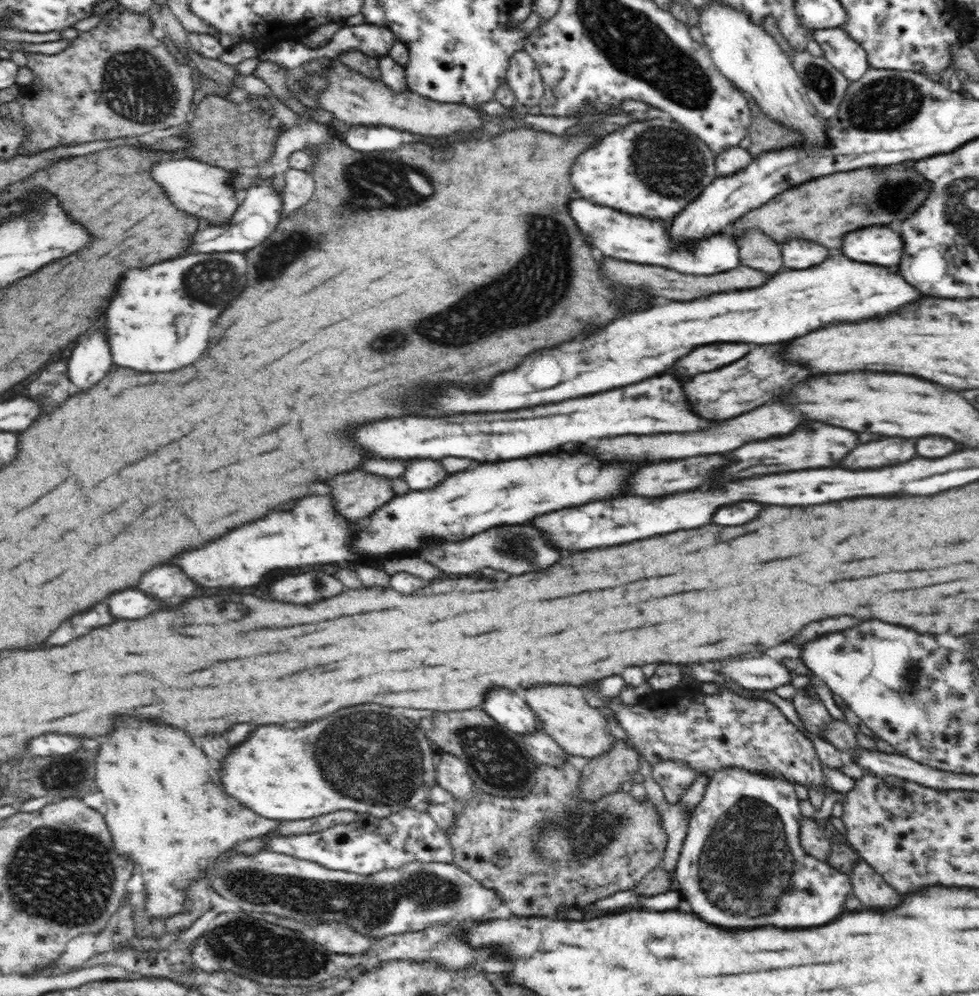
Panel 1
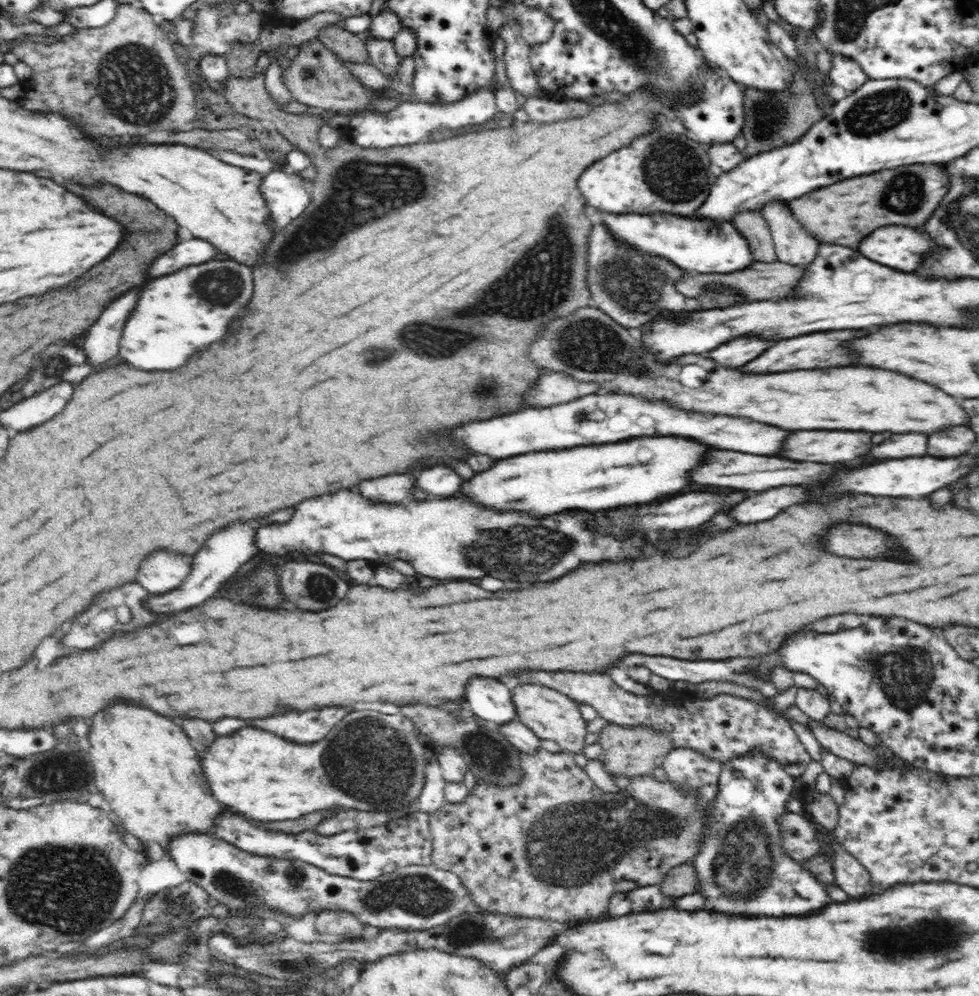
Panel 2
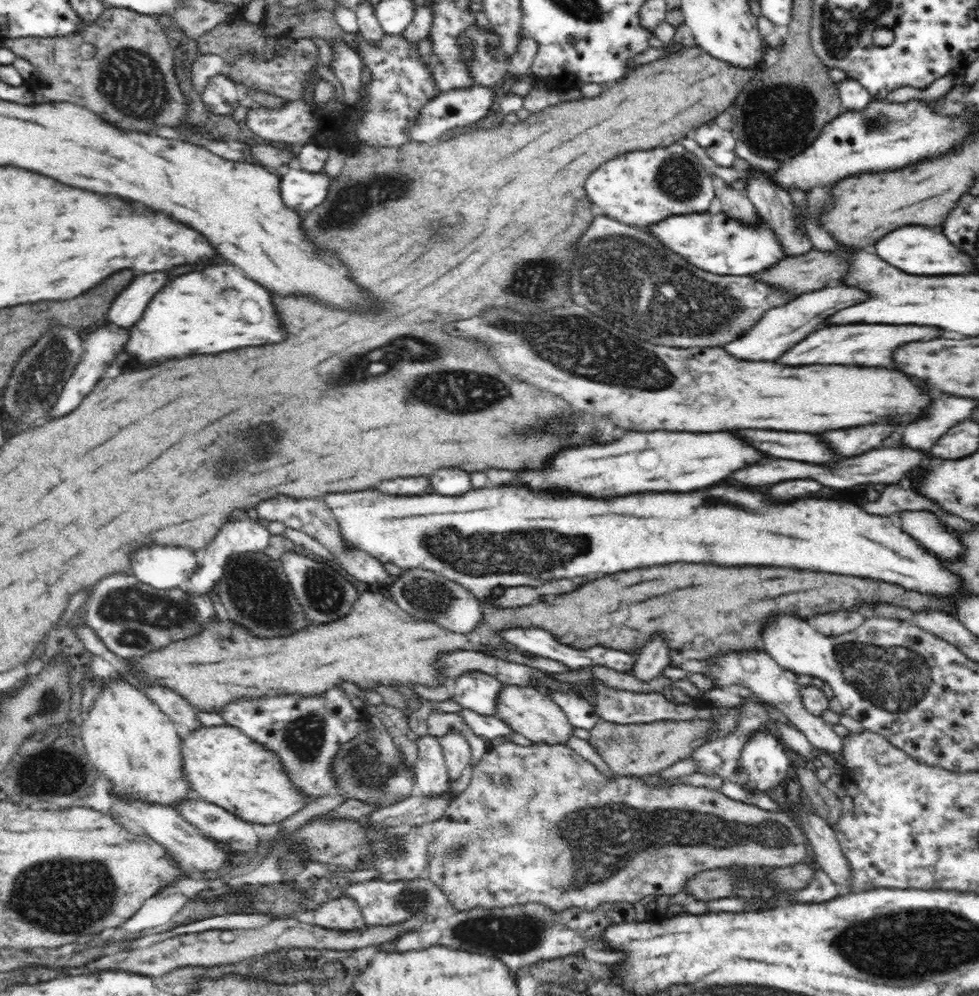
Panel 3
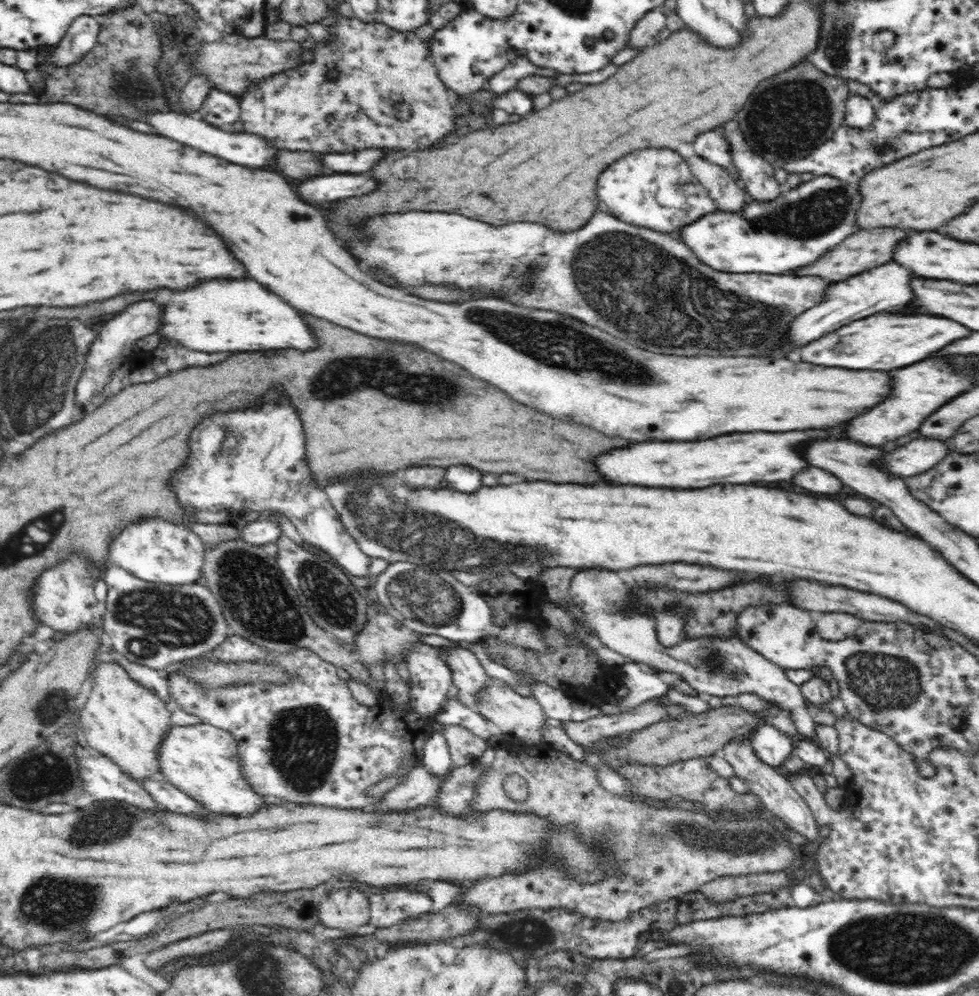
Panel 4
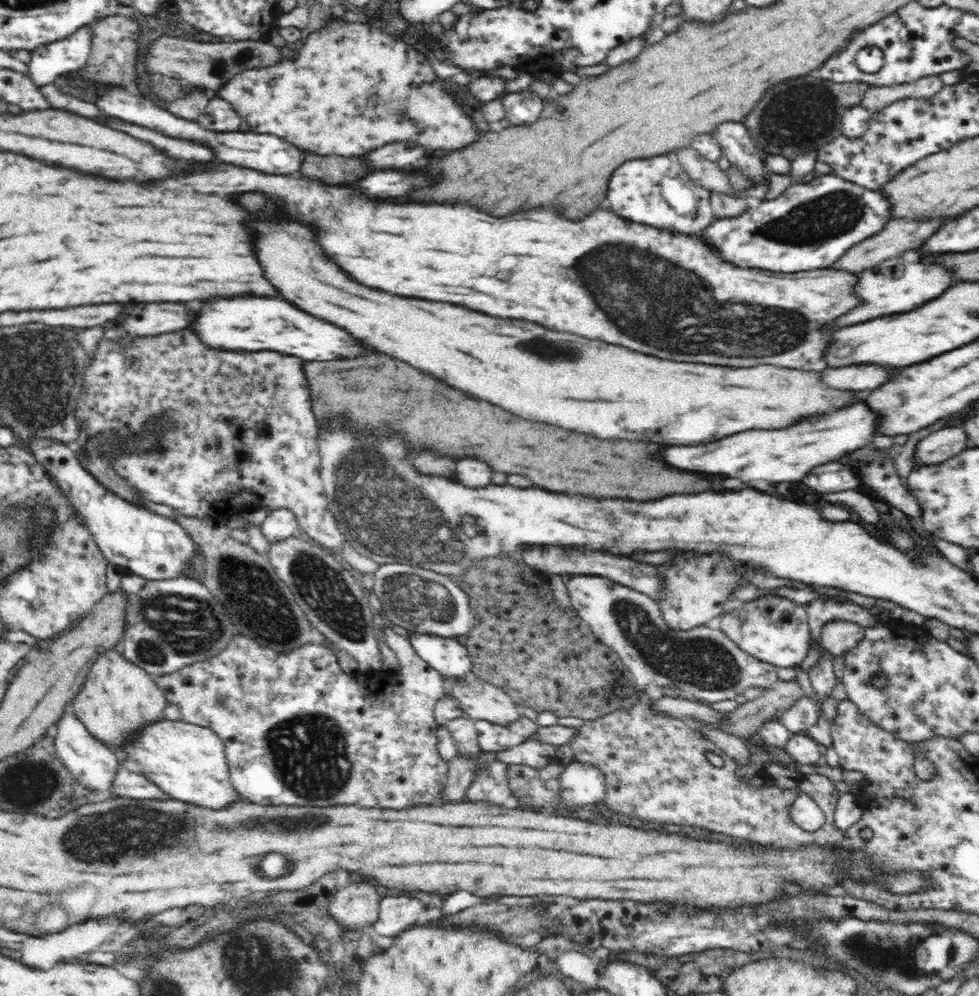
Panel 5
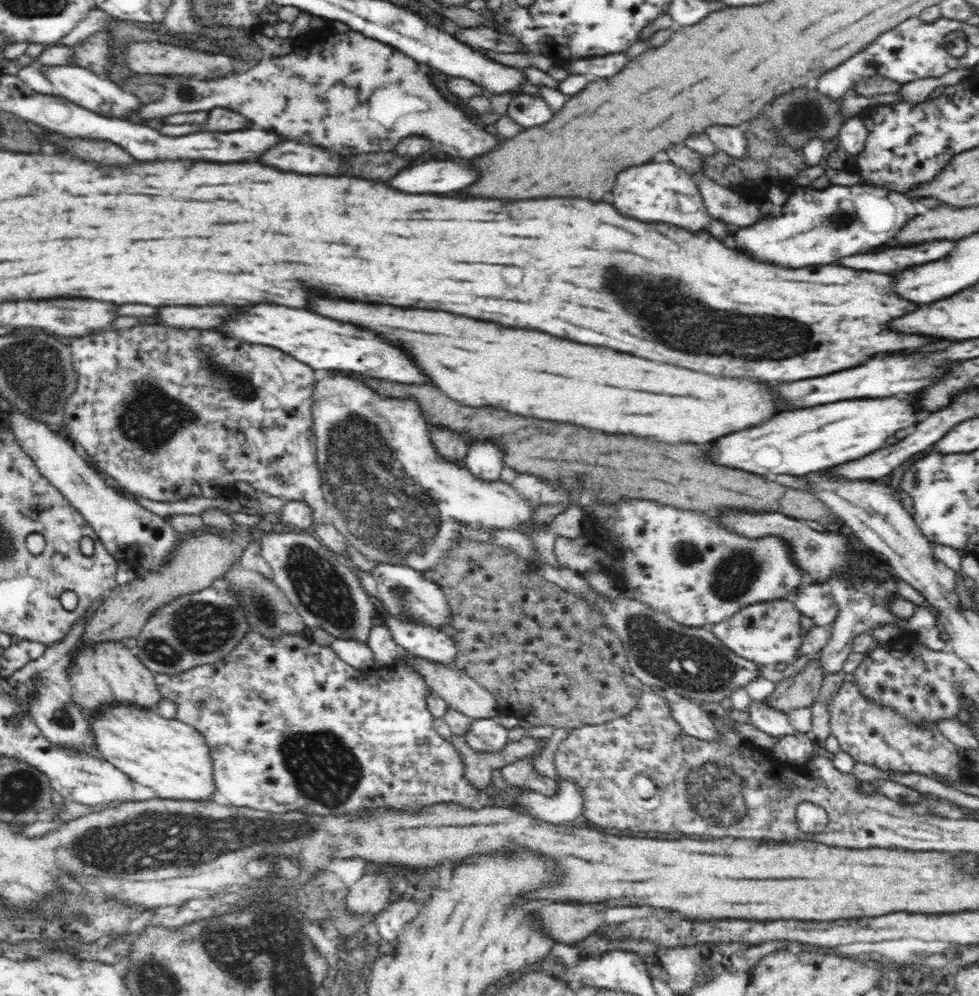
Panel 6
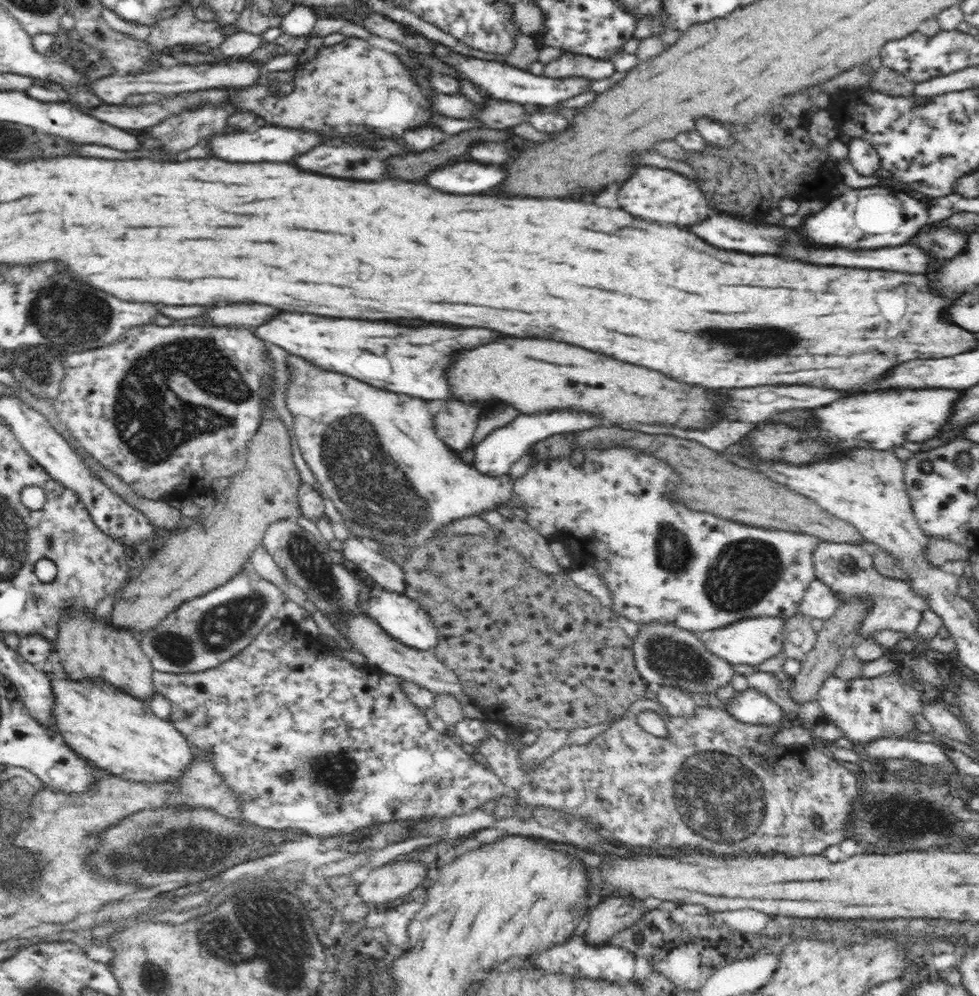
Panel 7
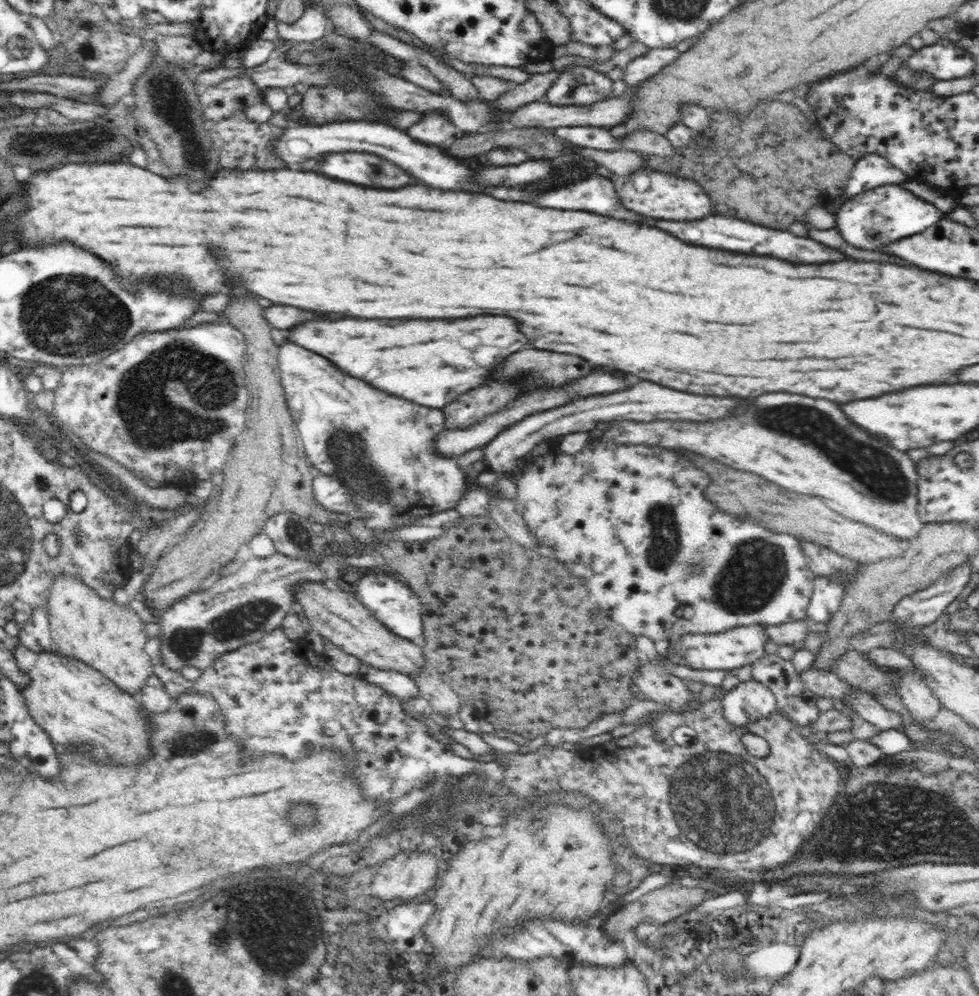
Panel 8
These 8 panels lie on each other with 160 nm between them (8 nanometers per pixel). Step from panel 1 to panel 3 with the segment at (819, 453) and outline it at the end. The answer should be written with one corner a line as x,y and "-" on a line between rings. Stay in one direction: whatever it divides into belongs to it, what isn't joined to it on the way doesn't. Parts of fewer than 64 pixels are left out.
878,422
878,424
866,424
858,428
842,428
834,432
826,432
820,438
834,448
840,456
858,456
868,450
874,450
882,444
884,438
892,432
894,424
890,422

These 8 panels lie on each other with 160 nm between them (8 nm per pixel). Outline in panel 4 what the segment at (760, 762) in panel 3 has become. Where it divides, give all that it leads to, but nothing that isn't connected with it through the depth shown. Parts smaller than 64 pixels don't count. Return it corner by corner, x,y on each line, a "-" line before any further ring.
768,723
762,724
754,730
748,739
752,744
755,756
774,768
782,766
795,748
793,740
784,731
780,731
779,728

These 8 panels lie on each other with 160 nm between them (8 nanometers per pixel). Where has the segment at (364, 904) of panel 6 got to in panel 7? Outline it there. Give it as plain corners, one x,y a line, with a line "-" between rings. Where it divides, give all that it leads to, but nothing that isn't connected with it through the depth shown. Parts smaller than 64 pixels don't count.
389,862
370,871
366,886
360,884
360,896
370,902
384,904
404,894
410,894
422,884
424,878
426,866
422,862

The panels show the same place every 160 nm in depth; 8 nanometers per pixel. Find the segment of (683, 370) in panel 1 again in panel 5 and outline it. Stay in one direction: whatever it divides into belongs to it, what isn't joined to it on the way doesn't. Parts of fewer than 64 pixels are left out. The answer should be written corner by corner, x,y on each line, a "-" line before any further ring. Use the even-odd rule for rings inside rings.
898,258
886,260
882,264
878,264
876,268
864,270
860,274
860,282
854,288
856,294
864,300
862,306
858,306
856,310
848,312
846,316
838,318
838,328
842,326
852,326
852,324
860,324
878,316
886,316
886,314
894,314
894,312
910,312
910,308
922,306
934,298
938,298
946,288
950,288
952,284
952,276
946,268
938,266
938,264
922,264
922,262
902,262
-
898,264
902,266
902,274
898,274

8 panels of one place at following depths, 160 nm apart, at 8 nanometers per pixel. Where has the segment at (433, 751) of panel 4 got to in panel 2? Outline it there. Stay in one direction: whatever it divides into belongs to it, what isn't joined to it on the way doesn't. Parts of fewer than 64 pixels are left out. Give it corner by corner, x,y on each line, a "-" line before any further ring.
432,757
426,763
425,783
422,792
419,794
420,810
425,813
433,813
442,808
445,803
444,786
446,783
438,761

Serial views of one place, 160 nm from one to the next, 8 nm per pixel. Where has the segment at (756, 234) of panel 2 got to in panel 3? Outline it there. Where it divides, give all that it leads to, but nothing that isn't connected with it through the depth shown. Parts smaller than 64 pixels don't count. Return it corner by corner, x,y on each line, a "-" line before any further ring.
730,185
716,186
715,193
720,200
721,211
728,216
740,221
758,225
760,216
752,201
747,198
744,189

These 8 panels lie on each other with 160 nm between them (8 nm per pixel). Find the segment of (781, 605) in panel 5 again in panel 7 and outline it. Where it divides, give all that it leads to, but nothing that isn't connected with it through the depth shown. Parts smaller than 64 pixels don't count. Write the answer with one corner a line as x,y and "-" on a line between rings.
748,617
729,626
711,629
708,632
699,632
696,635
714,656
732,665
750,664
750,666
756,666
770,660
772,656
784,654
783,631
785,624
786,618
782,617

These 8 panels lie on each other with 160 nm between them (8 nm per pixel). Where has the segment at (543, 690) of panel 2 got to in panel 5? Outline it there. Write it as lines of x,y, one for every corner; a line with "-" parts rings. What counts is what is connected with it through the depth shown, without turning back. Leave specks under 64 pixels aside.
470,677
449,681
446,689
446,696
456,699
458,706
465,712
466,716
474,721
488,720
488,722
508,727
522,716
518,713
518,703
512,699
509,693
500,686
489,684
488,681
481,681

